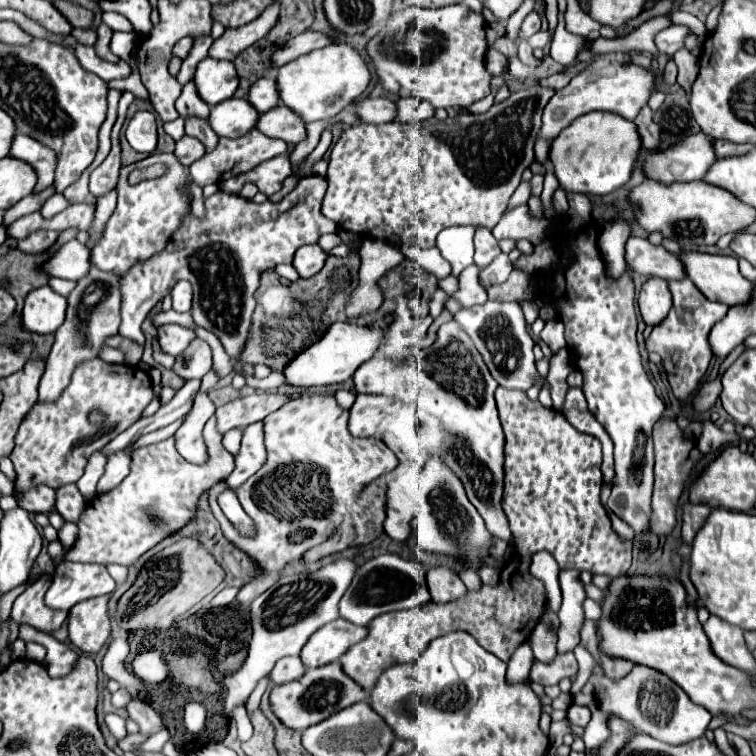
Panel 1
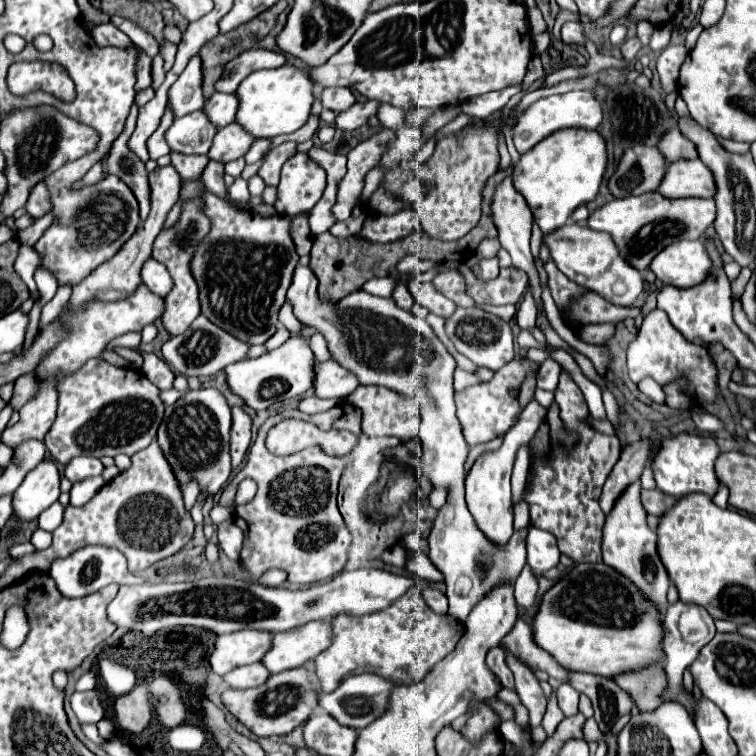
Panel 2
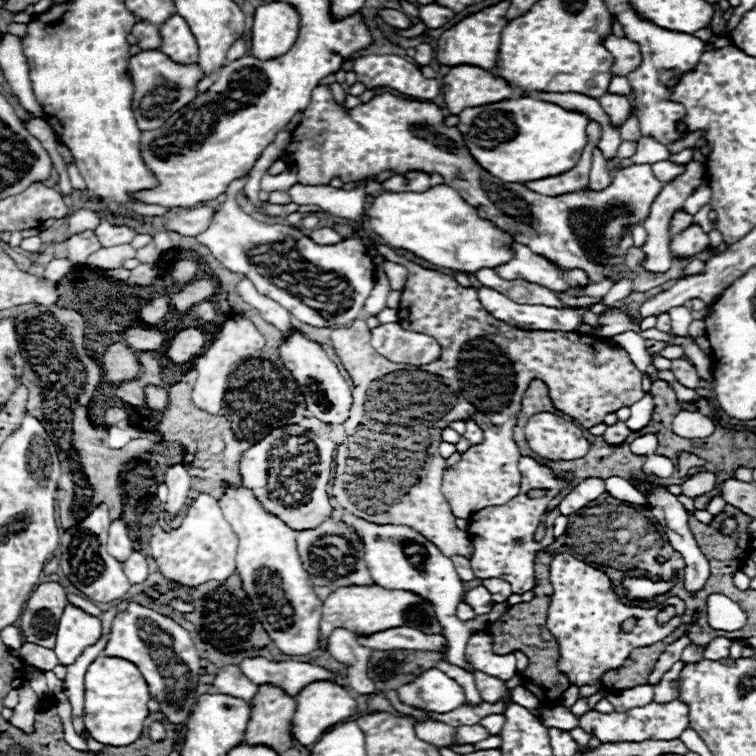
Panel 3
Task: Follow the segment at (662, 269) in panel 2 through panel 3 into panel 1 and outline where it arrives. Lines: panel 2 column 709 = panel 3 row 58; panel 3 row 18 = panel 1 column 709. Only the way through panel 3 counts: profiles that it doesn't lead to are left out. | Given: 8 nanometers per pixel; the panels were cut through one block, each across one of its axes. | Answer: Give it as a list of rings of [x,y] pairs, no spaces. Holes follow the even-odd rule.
[[[680,250],[678,258],[682,258],[686,276],[706,298],[724,302],[728,306],[744,304],[750,300],[754,284],[740,272],[736,272],[738,260],[734,256],[714,256],[704,252]]]

